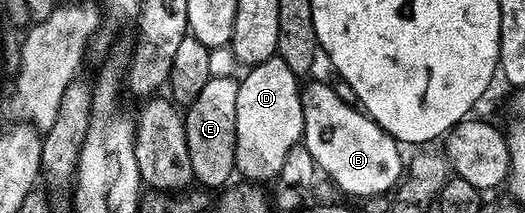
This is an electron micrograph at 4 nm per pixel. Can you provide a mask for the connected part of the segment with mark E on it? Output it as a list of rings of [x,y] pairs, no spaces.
[[[213,75],[206,87],[202,87],[198,99],[194,99],[194,103],[187,106],[184,113],[186,147],[190,151],[192,175],[209,191],[227,186],[231,182],[228,180],[236,173],[236,108],[239,86],[240,82],[235,76]]]

